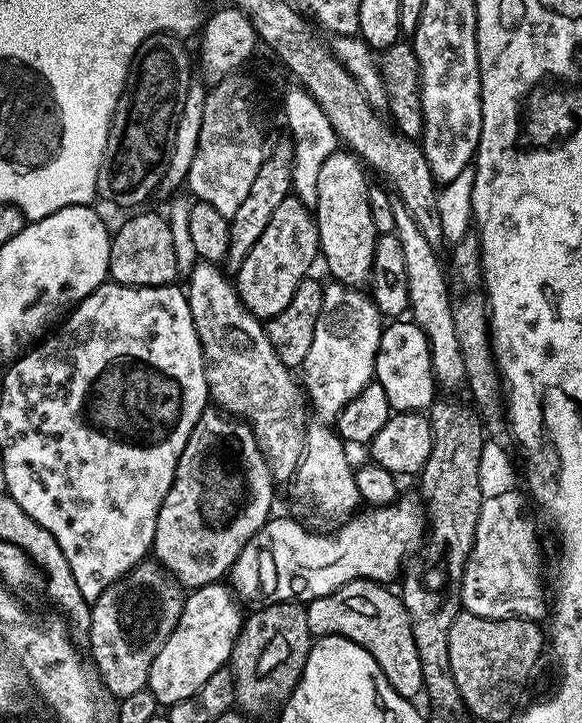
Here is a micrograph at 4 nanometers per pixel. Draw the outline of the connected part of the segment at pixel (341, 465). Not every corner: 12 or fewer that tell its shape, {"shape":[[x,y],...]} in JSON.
{"shape":[[309,423],[287,485],[291,515],[313,530],[361,507],[345,441]]}

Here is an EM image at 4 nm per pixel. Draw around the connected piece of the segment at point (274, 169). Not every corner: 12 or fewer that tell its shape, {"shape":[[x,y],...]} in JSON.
{"shape":[[291,139],[265,155],[228,222],[223,263],[239,272],[274,206],[293,191]]}

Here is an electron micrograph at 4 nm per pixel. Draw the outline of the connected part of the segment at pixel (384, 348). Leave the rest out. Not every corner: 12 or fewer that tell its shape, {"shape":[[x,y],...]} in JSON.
{"shape":[[411,319],[383,329],[375,383],[393,413],[437,399],[430,342]]}

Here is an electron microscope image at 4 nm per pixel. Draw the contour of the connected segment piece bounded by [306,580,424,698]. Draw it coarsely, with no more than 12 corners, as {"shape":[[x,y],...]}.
{"shape":[[374,580],[307,601],[313,637],[362,646],[399,696],[424,690],[404,601]]}

